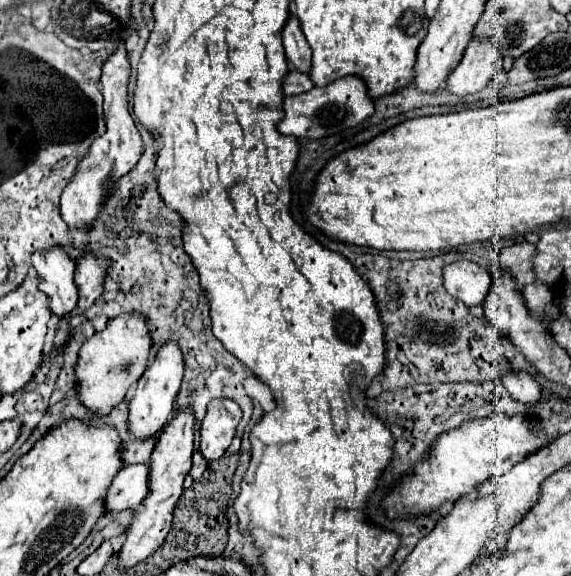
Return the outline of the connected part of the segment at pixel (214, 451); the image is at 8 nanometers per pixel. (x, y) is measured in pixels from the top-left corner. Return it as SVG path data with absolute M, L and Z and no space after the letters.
M228 399L214 401L208 407L200 429L200 453L206 461L220 459L226 453L234 439L240 417L240 407Z

